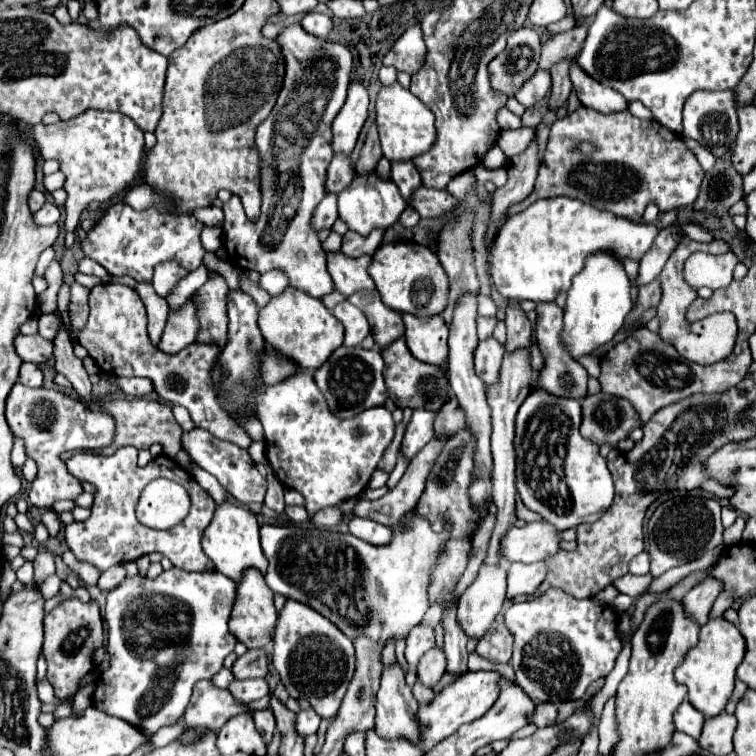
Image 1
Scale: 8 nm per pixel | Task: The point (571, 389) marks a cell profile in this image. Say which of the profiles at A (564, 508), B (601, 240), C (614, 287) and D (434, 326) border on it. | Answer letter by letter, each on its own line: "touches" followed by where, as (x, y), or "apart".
A: touches (555, 394)
B: touches (545, 302)
C: touches (561, 342)
D: apart

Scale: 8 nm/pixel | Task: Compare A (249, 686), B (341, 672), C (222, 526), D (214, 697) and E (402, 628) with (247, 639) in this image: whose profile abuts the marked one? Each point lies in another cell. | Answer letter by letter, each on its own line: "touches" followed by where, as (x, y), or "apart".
A: apart
B: touches (274, 630)
C: touches (252, 568)
D: apart
E: touches (268, 585)

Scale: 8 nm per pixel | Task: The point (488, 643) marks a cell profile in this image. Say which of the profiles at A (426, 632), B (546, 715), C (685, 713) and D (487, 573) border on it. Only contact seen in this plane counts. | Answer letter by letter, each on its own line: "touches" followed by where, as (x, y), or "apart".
A: apart
B: apart
C: apart
D: touches (488, 629)

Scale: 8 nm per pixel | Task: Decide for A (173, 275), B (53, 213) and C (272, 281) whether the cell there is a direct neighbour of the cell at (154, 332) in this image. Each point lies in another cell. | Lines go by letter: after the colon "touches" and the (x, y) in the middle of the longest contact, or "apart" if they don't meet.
A: touches (155, 292)
B: apart
C: apart

